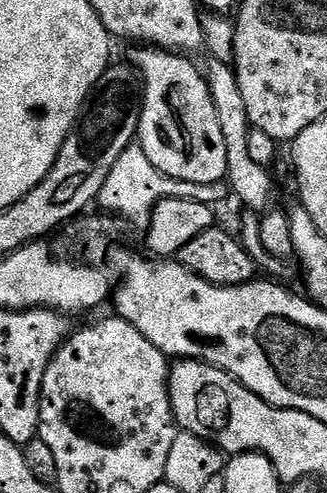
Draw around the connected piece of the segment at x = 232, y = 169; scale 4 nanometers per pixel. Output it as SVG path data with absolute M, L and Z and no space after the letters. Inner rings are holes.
M209 61L206 77L208 87L214 100L214 108L218 112L218 124L222 127L222 140L226 140L226 160L228 172L226 181L231 193L242 205L248 206L249 211L264 212L273 205L272 193L276 186L272 183L272 170L269 167L257 164L250 157L250 138L248 136L249 124L246 116L246 104L242 101L242 92L238 92L238 80L235 69L229 68L223 62ZM272 202L272 203L271 203Z

